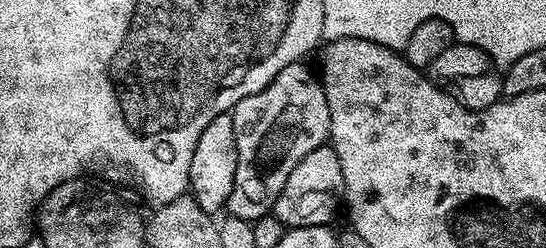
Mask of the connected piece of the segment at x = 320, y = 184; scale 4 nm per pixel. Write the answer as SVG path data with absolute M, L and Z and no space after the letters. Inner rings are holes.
M325 144L314 148L314 152L310 152L310 156L302 156L302 160L298 160L294 172L290 172L290 177L286 180L286 188L282 188L282 192L278 196L274 213L276 219L285 226L285 228L295 228L298 226L327 226L333 220L336 214L336 202L344 197L344 181L342 180L342 164L338 164L338 152L334 152L331 145Z

